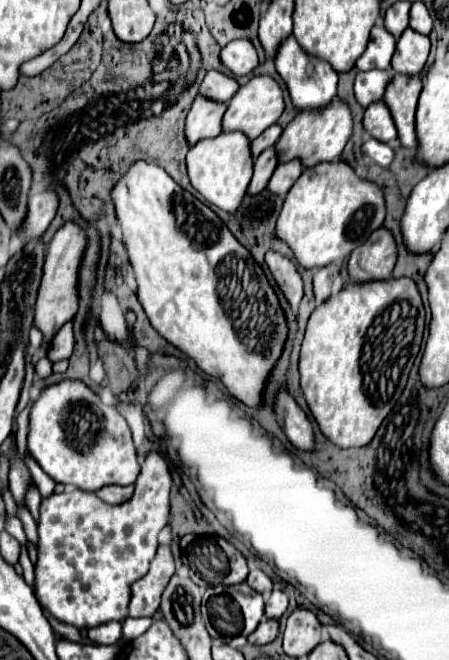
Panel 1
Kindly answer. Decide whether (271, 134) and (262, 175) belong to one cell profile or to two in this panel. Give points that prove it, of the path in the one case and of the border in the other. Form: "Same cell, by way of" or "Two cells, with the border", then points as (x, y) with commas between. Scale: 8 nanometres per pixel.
Two cells, with the border (254, 159), (260, 153), (263, 153), (266, 149), (275, 146)

